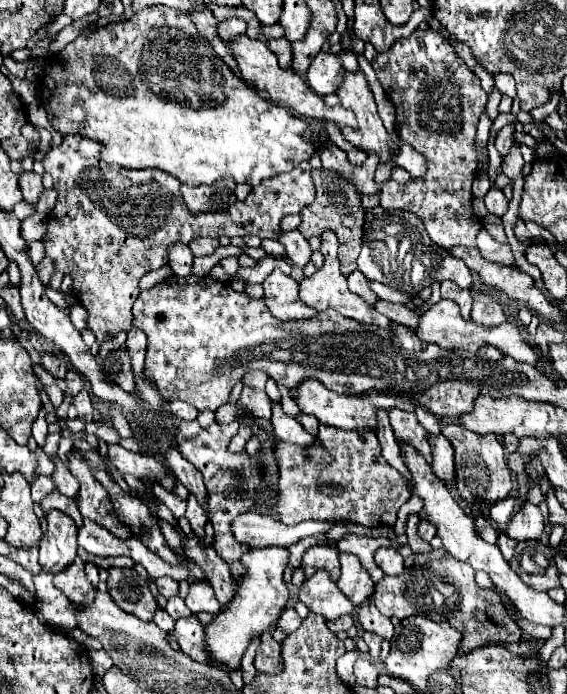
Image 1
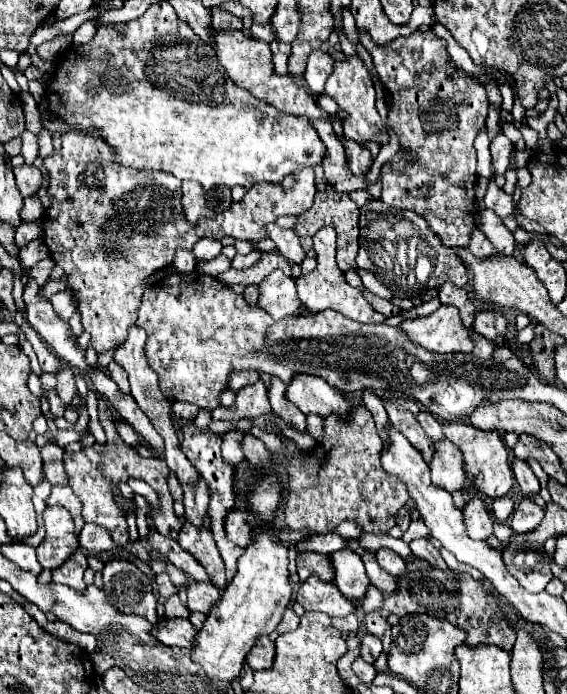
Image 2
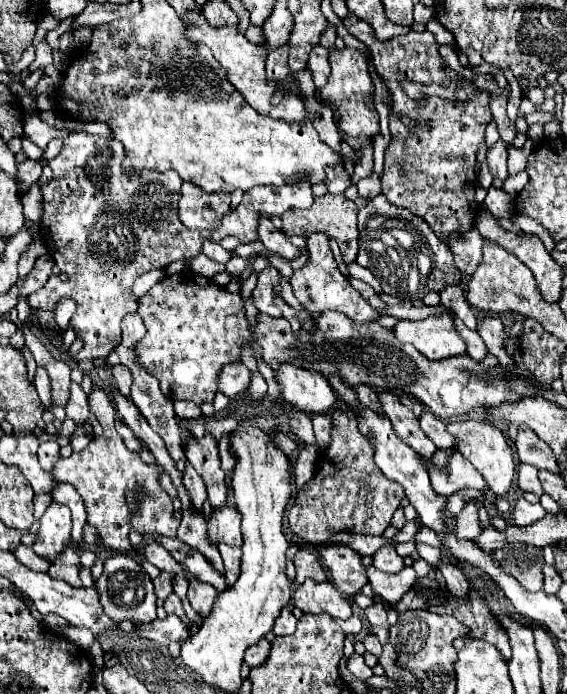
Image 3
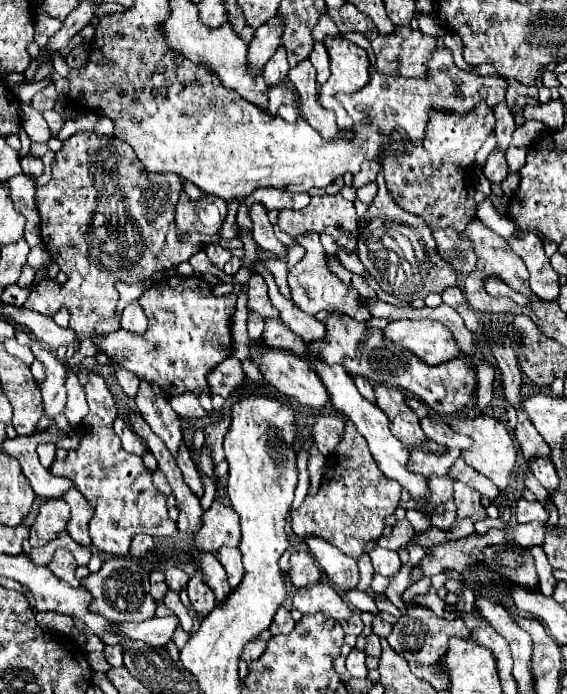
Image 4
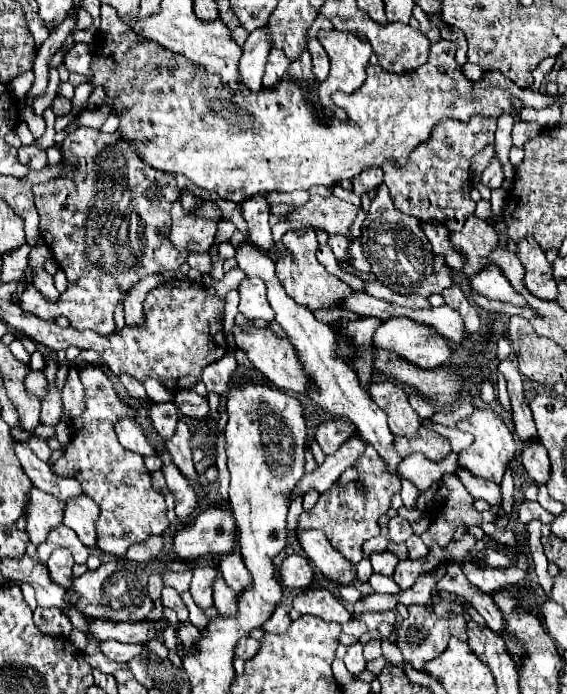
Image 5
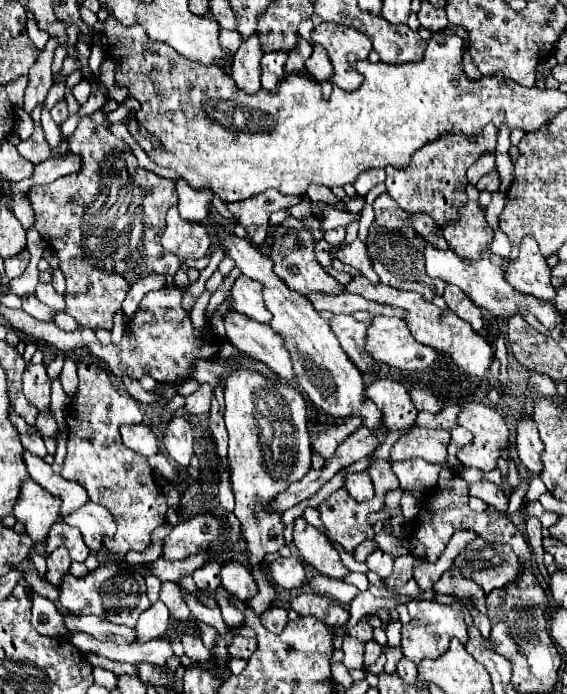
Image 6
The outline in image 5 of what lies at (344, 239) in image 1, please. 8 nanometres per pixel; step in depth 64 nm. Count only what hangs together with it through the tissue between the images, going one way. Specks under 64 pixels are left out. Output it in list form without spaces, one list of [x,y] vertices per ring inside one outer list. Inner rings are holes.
[[[310,196],[310,200],[298,208],[294,214],[288,218],[294,222],[292,230],[300,230],[304,226],[316,228],[316,230],[326,230],[328,234],[344,234],[348,242],[352,242],[348,228],[352,220],[356,218],[356,206],[332,196],[332,198],[320,198],[320,196]]]

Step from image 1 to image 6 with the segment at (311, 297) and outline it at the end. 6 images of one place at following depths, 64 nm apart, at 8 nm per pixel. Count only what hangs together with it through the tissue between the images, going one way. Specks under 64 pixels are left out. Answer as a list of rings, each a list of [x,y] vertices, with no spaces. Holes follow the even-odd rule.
[[[276,224],[272,230],[272,244],[268,250],[268,258],[274,262],[274,274],[280,276],[292,290],[300,292],[302,296],[306,296],[312,290],[340,294],[342,286],[320,268],[320,264],[314,256],[312,244],[314,244],[314,238],[308,230],[294,230],[294,228],[286,228],[282,224]]]

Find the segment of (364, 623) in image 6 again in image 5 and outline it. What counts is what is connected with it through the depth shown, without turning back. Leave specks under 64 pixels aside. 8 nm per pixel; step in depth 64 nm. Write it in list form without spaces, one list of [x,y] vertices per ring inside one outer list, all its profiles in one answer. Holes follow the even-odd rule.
[[[354,620],[354,622],[348,622],[348,624],[344,624],[344,626],[342,626],[342,632],[346,632],[346,634],[350,634],[350,636],[356,636],[356,638],[360,638],[362,634],[366,634],[366,632],[368,632],[368,628],[366,628],[366,624],[364,624],[364,622],[360,622],[360,620]]]

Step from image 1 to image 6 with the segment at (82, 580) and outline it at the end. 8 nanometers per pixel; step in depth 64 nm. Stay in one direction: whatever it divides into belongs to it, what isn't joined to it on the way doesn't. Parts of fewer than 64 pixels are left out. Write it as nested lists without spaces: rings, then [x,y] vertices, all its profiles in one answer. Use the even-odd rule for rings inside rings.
[[[56,548],[54,552],[50,552],[46,556],[46,562],[48,562],[48,570],[46,570],[46,580],[50,584],[60,584],[62,576],[68,572],[70,568],[70,556],[68,556],[68,550],[66,548]]]

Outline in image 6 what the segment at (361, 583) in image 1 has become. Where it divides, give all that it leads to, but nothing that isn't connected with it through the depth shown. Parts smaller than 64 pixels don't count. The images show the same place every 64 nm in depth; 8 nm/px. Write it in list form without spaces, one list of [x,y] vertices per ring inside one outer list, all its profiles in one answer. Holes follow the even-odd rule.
[[[306,520],[294,522],[294,546],[300,552],[302,560],[316,568],[320,574],[338,580],[348,574],[348,570],[342,568],[340,556],[328,542],[328,538],[320,530],[310,526]]]

